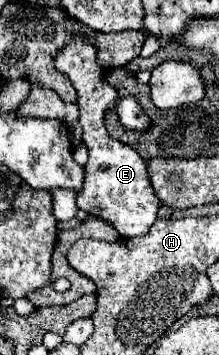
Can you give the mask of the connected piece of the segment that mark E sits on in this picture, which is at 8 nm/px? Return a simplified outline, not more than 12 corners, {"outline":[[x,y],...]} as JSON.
{"outline":[[72,41],[56,69],[78,91],[88,147],[78,209],[122,237],[148,233],[160,199],[148,163],[112,139],[118,93],[96,49]]}

